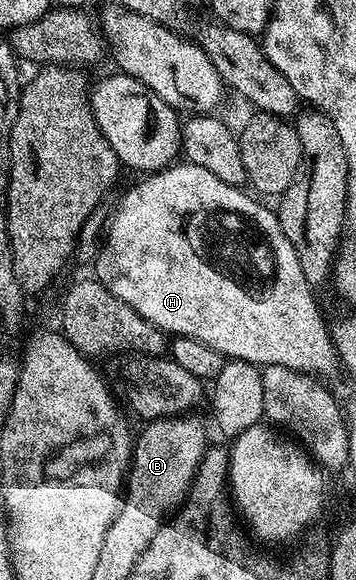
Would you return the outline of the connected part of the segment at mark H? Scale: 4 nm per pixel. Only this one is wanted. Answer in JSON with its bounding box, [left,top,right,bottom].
[95,161,335,373]

